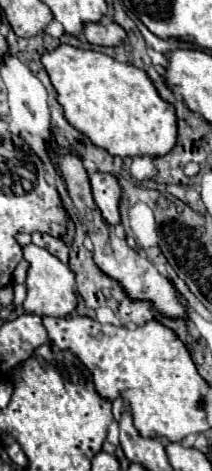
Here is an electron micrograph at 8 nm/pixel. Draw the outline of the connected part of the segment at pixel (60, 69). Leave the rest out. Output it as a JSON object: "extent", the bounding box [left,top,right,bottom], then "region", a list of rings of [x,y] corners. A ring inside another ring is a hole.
{"extent":[42,44,178,158],"region":[[[70,44],[46,52],[42,64],[56,88],[66,120],[86,134],[90,142],[112,156],[160,158],[178,142],[176,110],[162,100],[148,74],[132,64],[122,64],[102,52],[80,50]]]}

